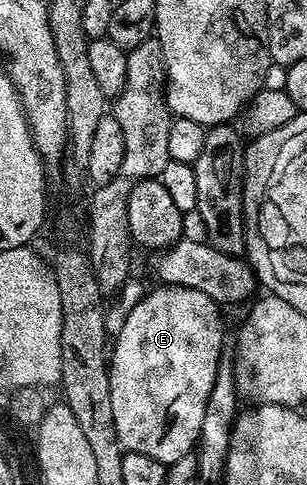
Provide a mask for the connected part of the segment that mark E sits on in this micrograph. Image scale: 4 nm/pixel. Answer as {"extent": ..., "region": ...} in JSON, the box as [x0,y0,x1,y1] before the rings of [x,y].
{"extent":[107,285,225,465],"region":[[[156,285],[153,291],[151,288],[130,309],[122,329],[114,336],[108,365],[110,401],[107,406],[112,410],[115,442],[125,452],[142,453],[142,457],[154,457],[154,461],[165,465],[193,454],[202,429],[202,413],[206,413],[206,401],[210,389],[214,389],[214,377],[225,350],[224,319],[220,311],[221,304],[206,297],[206,293],[167,285]]]}

